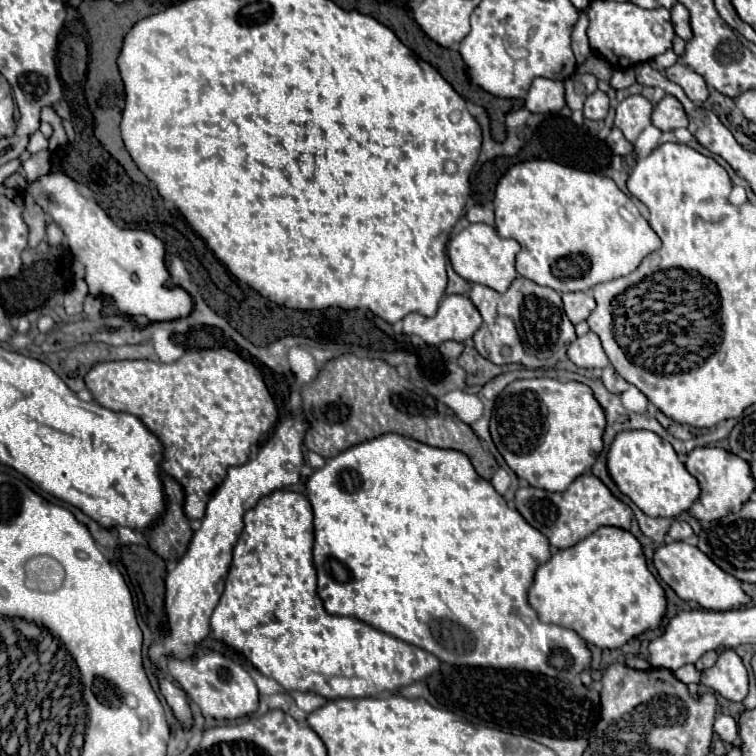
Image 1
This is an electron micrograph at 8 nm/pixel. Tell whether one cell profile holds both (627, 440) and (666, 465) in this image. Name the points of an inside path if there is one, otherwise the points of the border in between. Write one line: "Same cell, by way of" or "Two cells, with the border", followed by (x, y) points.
Same cell, by way of (639, 456)

